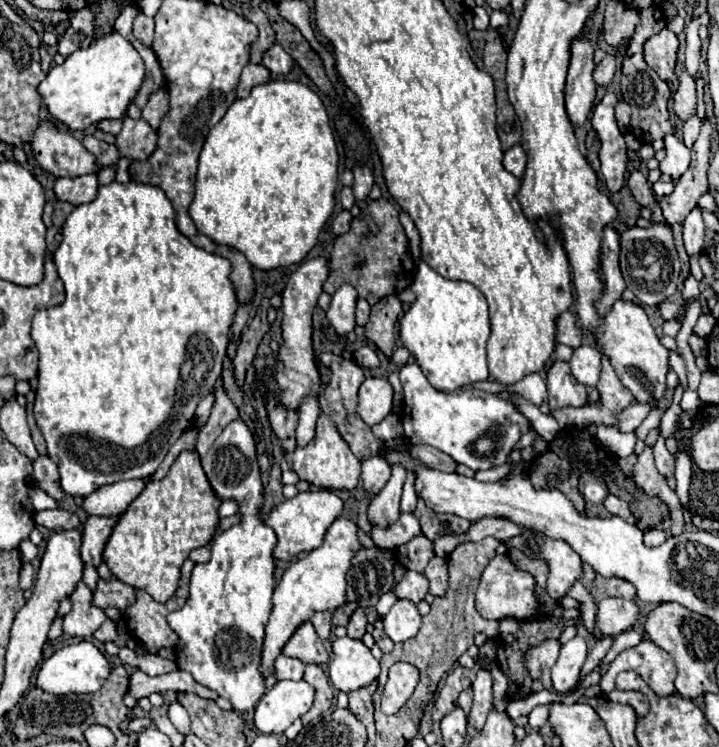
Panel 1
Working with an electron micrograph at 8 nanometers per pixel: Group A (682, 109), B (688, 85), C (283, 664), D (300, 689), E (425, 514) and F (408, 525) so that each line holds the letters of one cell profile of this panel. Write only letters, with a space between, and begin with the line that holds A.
A B
C
D
E
F

